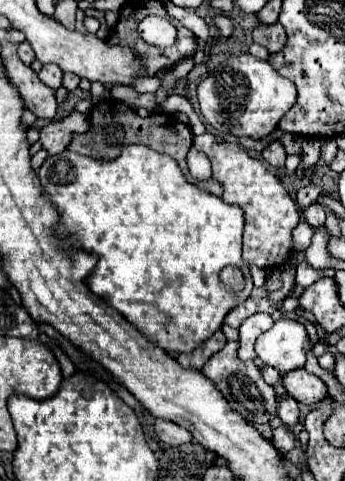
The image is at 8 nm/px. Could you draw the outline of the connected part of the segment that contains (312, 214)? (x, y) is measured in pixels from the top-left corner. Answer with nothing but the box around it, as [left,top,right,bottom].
[303,203,327,229]

